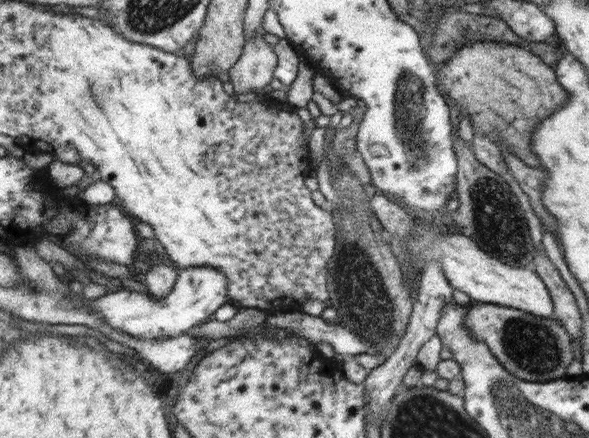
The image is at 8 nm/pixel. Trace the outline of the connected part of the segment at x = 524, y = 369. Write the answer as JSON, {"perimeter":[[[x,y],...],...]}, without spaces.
{"perimeter":[[[473,303],[465,315],[464,325],[475,340],[485,342],[490,353],[510,372],[521,380],[543,383],[563,379],[565,370],[573,362],[573,344],[567,329],[555,319],[539,318],[515,308],[508,308],[488,303]]]}

